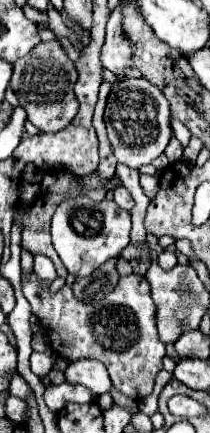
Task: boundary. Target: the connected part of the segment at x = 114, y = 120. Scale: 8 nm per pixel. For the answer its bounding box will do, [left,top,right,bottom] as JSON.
[104,79,172,169]

